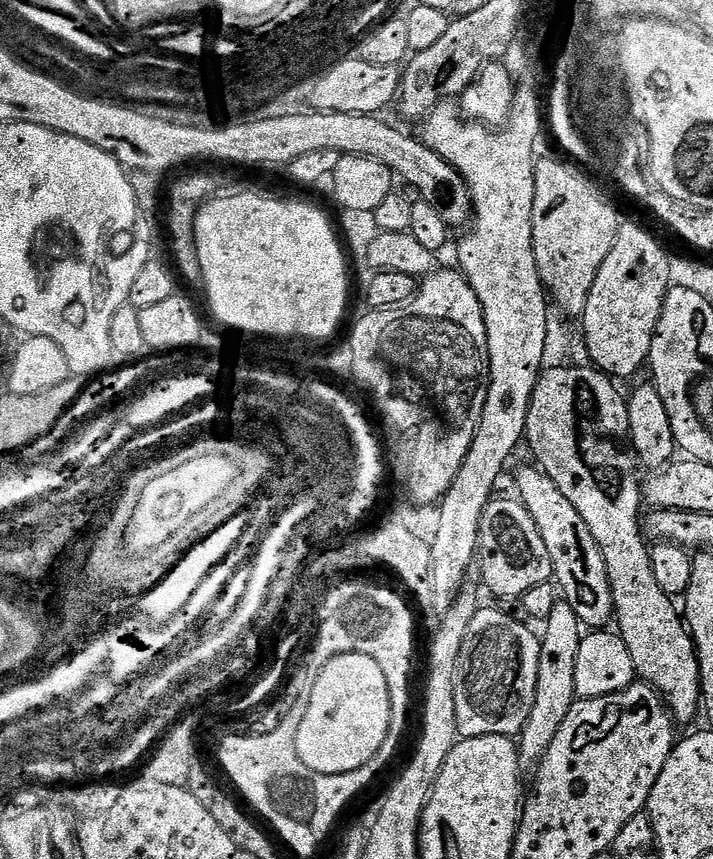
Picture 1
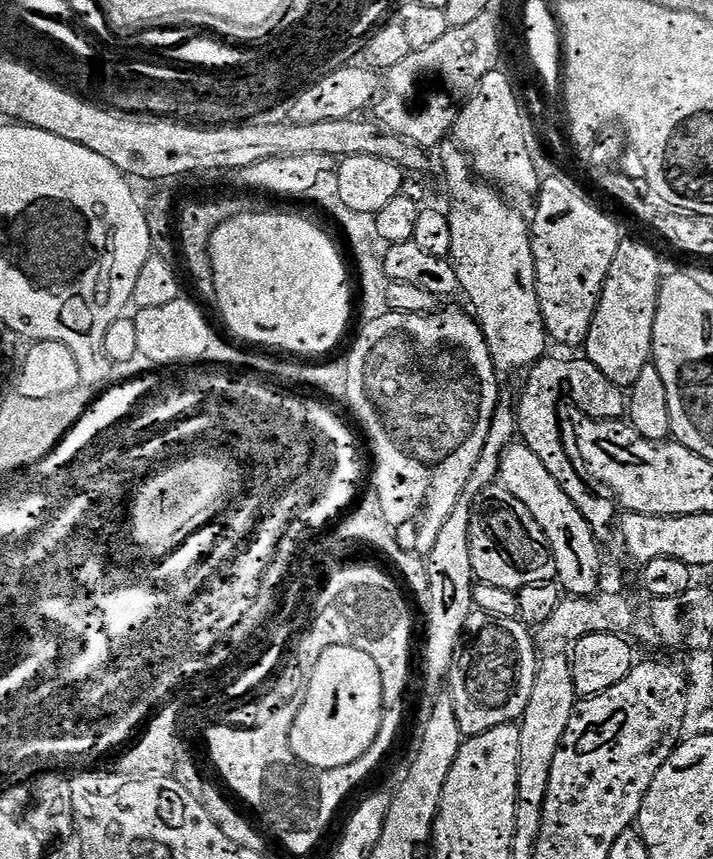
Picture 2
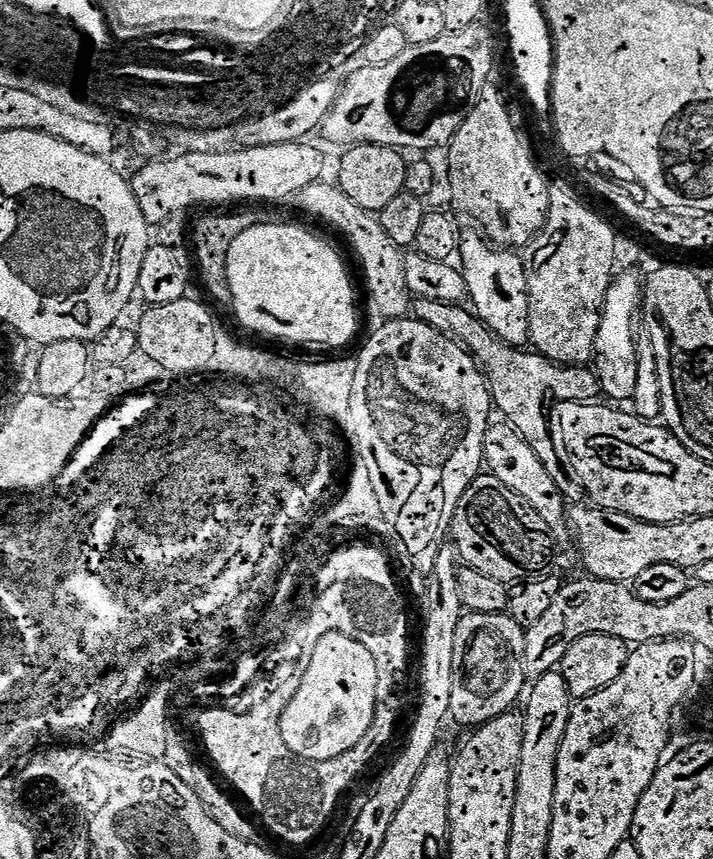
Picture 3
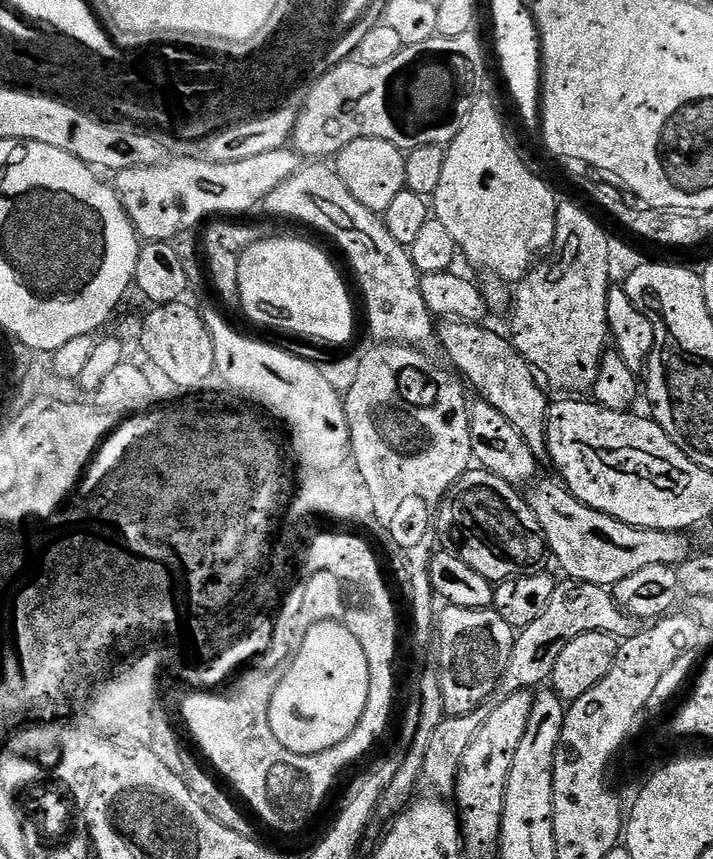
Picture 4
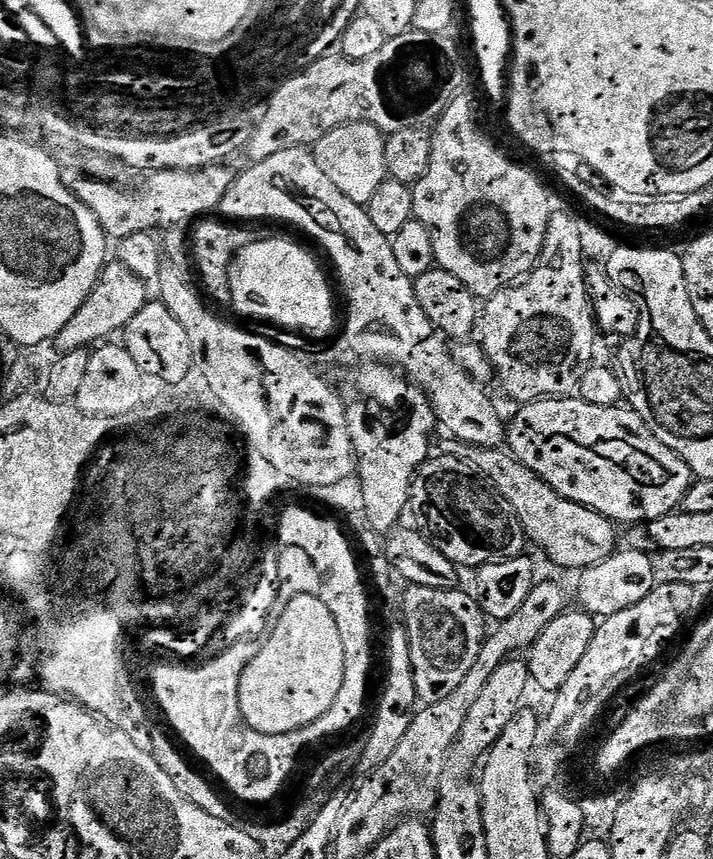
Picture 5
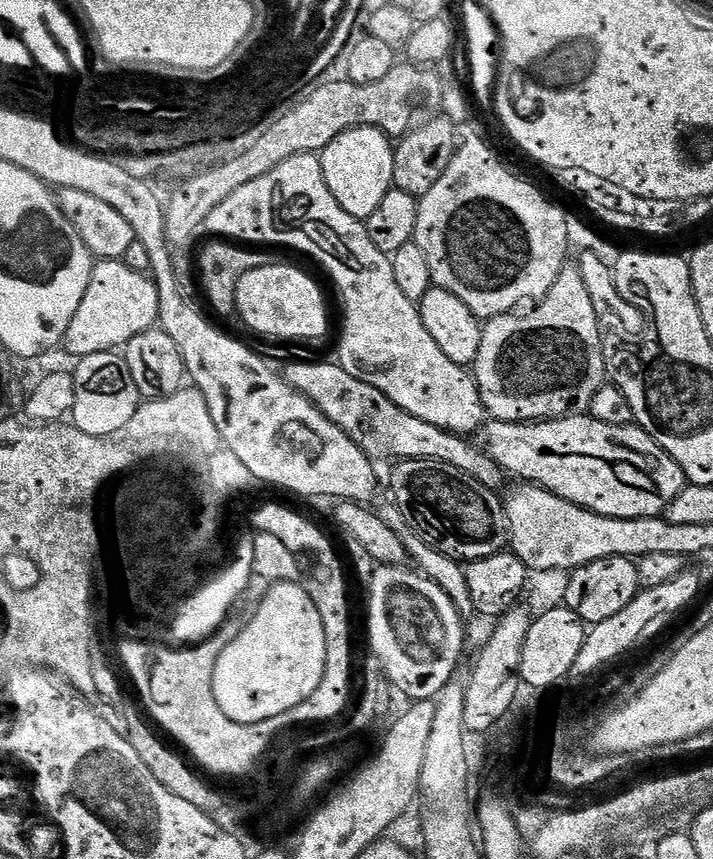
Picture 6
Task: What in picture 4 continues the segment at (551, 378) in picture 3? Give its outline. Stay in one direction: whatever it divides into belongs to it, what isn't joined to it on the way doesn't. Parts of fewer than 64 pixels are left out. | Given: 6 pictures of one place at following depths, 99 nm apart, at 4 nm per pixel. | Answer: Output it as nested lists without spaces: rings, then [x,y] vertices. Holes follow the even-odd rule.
[[[444,320],[441,325],[441,328],[440,325],[438,328],[440,344],[448,351],[453,366],[461,372],[459,375],[469,385],[472,383],[476,387],[475,395],[479,399],[494,406],[494,410],[498,410],[498,414],[502,414],[502,418],[506,418],[506,422],[510,422],[510,426],[514,426],[514,430],[522,434],[537,461],[547,461],[546,421],[550,399],[548,400],[547,394],[540,389],[541,381],[532,365],[517,354],[507,335],[499,336],[498,333],[484,328],[485,326],[466,324],[463,320]]]

